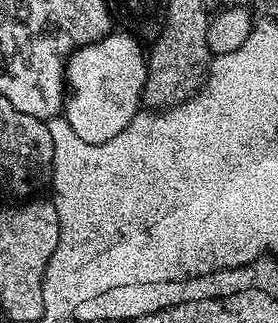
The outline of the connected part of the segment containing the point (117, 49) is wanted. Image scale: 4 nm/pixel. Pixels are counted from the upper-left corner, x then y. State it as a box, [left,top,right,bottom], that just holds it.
[62,32,148,144]

